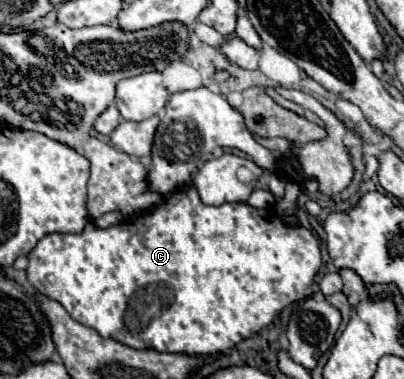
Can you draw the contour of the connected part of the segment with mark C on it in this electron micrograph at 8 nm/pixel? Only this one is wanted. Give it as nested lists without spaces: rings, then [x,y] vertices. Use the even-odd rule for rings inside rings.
[[[193,187],[185,189],[163,197],[153,213],[139,215],[139,219],[123,221],[107,229],[99,229],[89,221],[81,233],[49,233],[39,239],[35,249],[27,255],[29,265],[25,273],[29,283],[39,293],[59,301],[81,325],[95,329],[103,337],[115,339],[133,349],[155,349],[183,355],[209,355],[233,349],[239,341],[253,337],[267,327],[289,303],[317,293],[313,277],[321,267],[321,249],[313,231],[301,225],[287,225],[275,213],[265,215],[249,203],[209,207],[201,203]],[[149,283],[171,285],[171,305],[167,305],[147,329],[139,331],[137,337],[125,327],[123,315],[127,301],[137,287]]]

